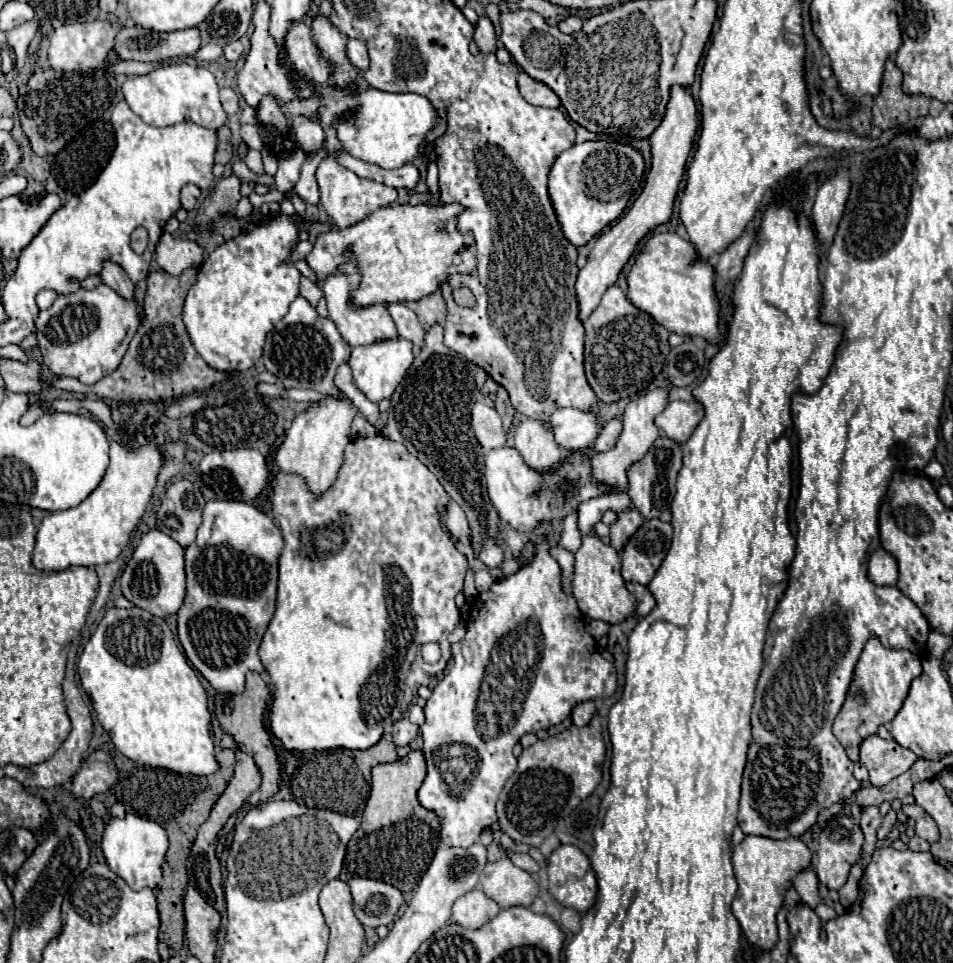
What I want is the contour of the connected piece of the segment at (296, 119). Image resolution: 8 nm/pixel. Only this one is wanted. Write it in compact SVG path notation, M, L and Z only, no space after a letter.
M288 116L292 122L292 138L306 153L319 149L324 141L324 131L319 123L314 123L303 116Z

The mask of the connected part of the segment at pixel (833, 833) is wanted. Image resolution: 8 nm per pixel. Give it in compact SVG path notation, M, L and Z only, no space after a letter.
M848 816L830 818L818 838L818 852L816 852L816 860L814 860L814 870L816 870L818 882L824 884L828 890L840 890L848 880L850 868L860 860L862 844L864 844L862 830L852 818L848 818Z

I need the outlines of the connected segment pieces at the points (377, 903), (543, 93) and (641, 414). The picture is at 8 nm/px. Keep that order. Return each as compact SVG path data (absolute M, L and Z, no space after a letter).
M352 878L348 882L354 898L354 914L364 926L378 928L380 924L392 924L404 896L392 884L372 878Z
M526 72L520 74L518 78L518 88L522 92L522 96L532 102L534 106L546 106L546 108L560 108L560 98L556 96L556 92L546 86L540 80L534 80L532 76L528 76Z
M654 388L654 390L628 402L628 406L624 410L624 430L620 434L618 444L610 452L596 452L592 456L592 472L598 482L612 486L614 492L626 490L626 486L628 486L626 470L628 470L628 466L632 466L632 462L638 462L648 452L652 442L660 436L660 430L654 424L654 418L666 408L666 404L668 404L668 390L666 388Z

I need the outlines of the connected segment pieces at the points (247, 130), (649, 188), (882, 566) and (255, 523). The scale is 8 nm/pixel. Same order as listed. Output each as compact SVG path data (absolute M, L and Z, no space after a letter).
M244 124L244 126L240 128L240 136L242 136L242 140L244 140L244 144L246 144L248 148L260 150L260 144L264 144L262 138L260 138L260 134L258 134L258 128L256 128L254 124Z
M674 84L670 88L670 100L668 100L668 106L666 106L666 114L664 114L660 126L650 136L650 142L652 142L652 170L646 178L646 186L644 186L642 194L636 198L636 202L630 206L630 210L616 224L606 228L596 238L594 248L588 254L588 264L578 274L576 294L578 294L578 302L580 302L580 320L586 320L590 316L590 312L600 304L600 298L606 292L606 288L612 286L618 280L624 264L634 254L638 242L650 230L654 230L656 226L670 220L680 182L684 178L686 160L690 158L694 136L698 132L698 116L696 114L698 114L696 100L692 98L690 88Z
M878 548L868 560L868 578L878 586L896 586L898 582L898 564L890 552Z
M210 500L206 502L204 506L204 528L200 530L200 538L186 548L186 582L188 582L188 590L186 590L186 598L184 598L184 604L182 608L178 610L178 638L180 638L180 644L188 656L188 660L194 664L194 668L222 694L242 694L244 692L244 680L246 680L246 674L252 670L252 672L258 672L258 674L264 674L266 668L264 664L260 662L258 658L258 646L260 646L260 640L258 640L258 632L256 632L256 616L258 612L268 604L270 611L275 611L277 586L278 586L278 558L280 558L280 552L284 548L284 540L282 540L282 532L280 528L260 510L256 510L252 504L246 504L246 502L234 502L234 500Z

